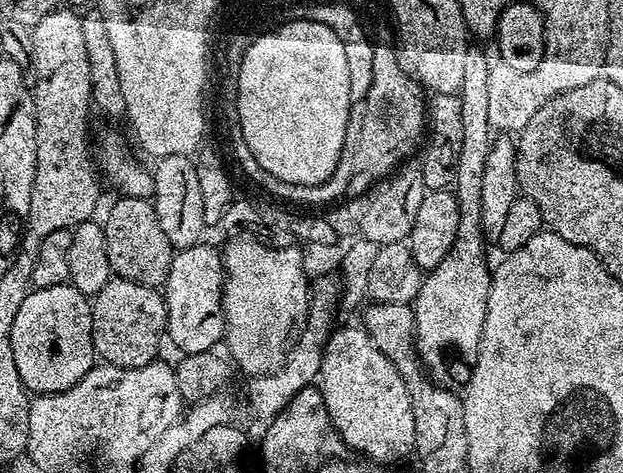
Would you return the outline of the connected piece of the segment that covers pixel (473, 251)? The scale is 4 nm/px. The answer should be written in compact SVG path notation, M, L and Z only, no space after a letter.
M475 45L470 46L465 59L465 82L459 92L462 103L462 153L458 159L458 175L453 187L459 205L459 238L447 254L447 258L436 269L430 270L423 278L423 286L413 302L416 315L418 344L421 361L439 381L452 381L463 385L471 376L476 376L483 359L483 336L487 333L487 309L491 306L491 286L493 273L487 266L487 249L483 246L482 190L485 179L485 162L495 140L489 123L489 75L493 72L486 55Z

